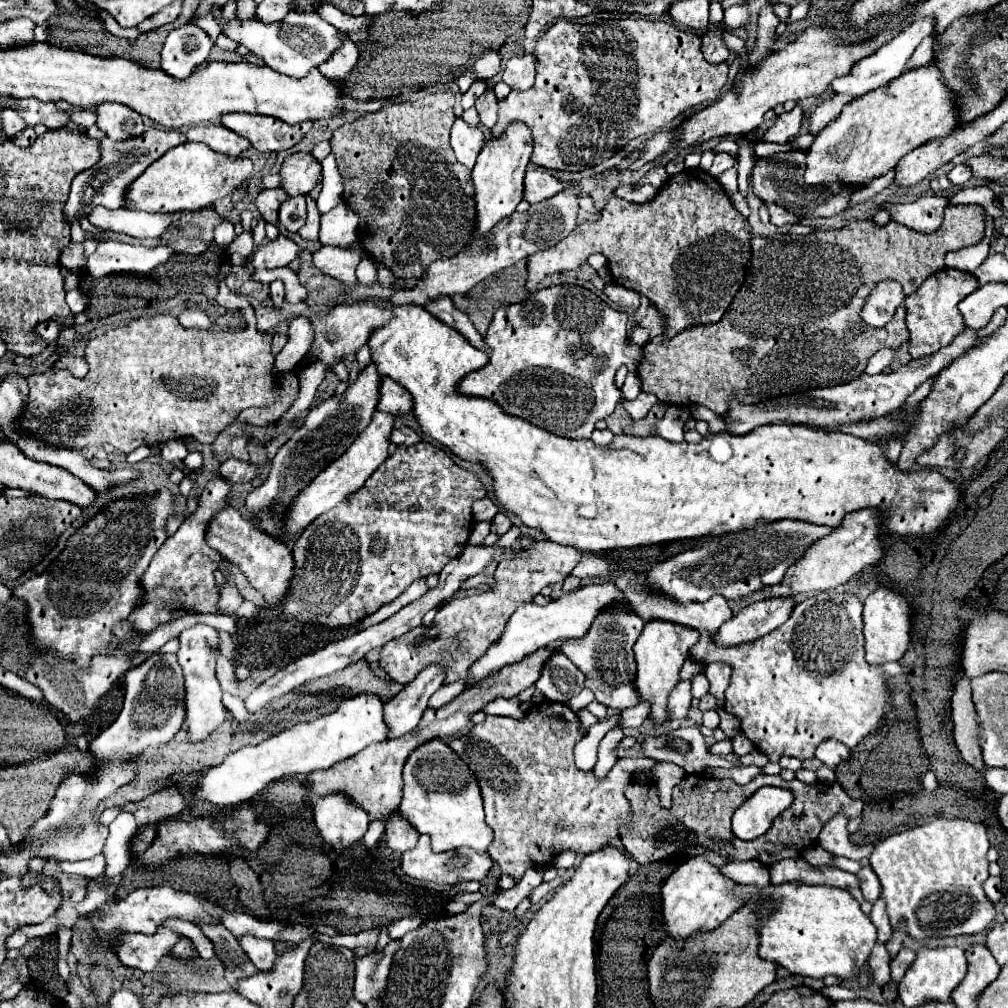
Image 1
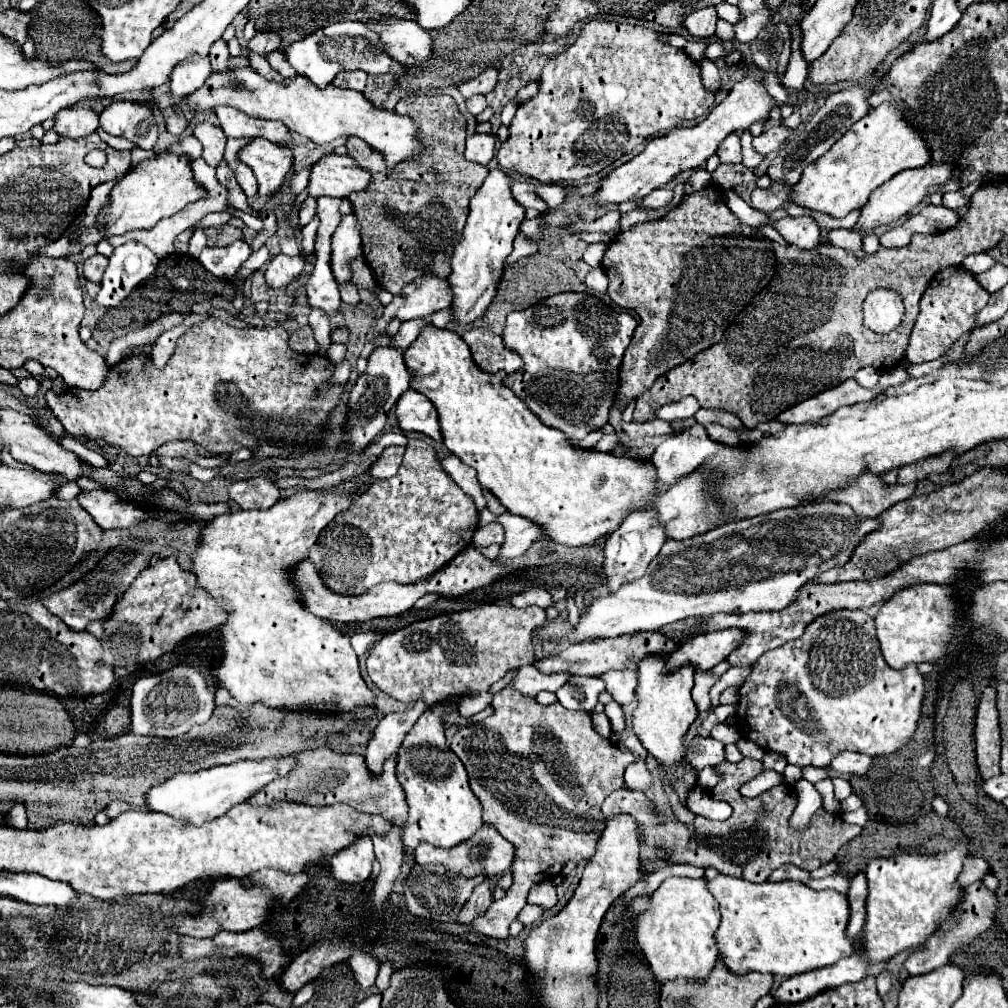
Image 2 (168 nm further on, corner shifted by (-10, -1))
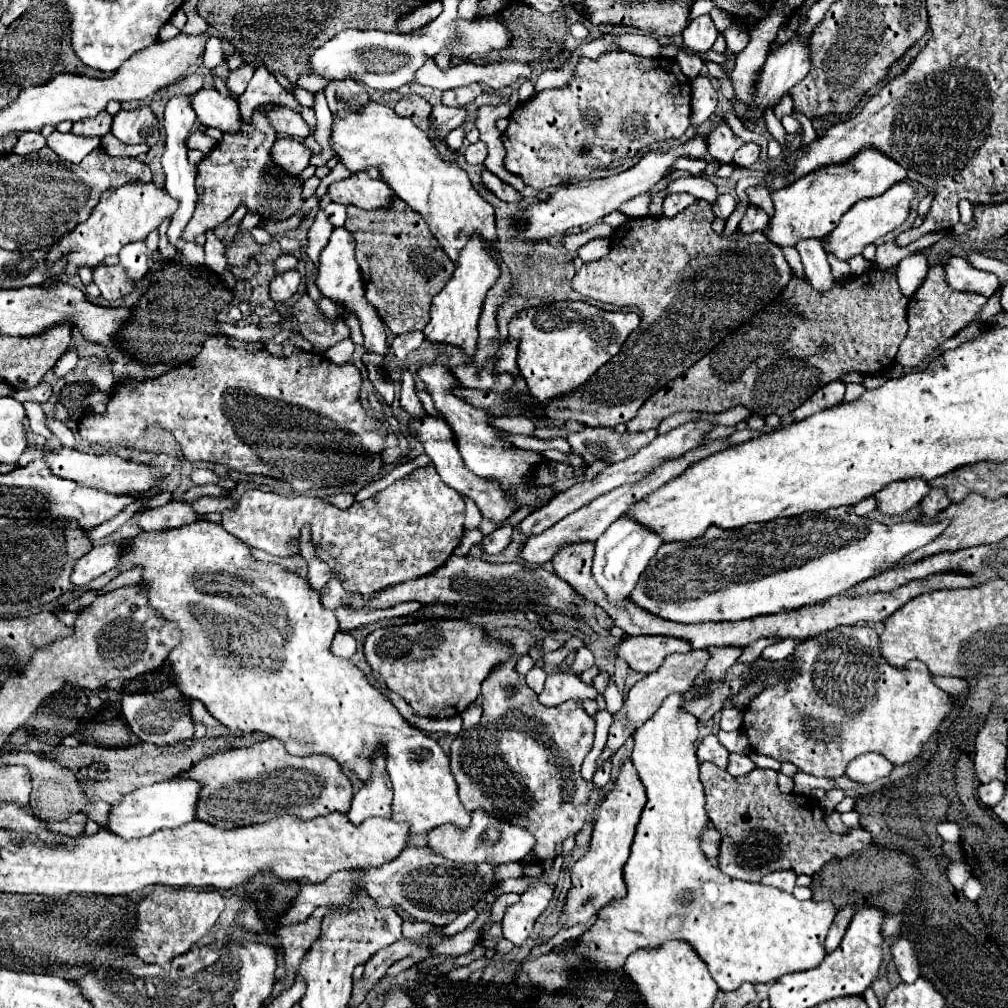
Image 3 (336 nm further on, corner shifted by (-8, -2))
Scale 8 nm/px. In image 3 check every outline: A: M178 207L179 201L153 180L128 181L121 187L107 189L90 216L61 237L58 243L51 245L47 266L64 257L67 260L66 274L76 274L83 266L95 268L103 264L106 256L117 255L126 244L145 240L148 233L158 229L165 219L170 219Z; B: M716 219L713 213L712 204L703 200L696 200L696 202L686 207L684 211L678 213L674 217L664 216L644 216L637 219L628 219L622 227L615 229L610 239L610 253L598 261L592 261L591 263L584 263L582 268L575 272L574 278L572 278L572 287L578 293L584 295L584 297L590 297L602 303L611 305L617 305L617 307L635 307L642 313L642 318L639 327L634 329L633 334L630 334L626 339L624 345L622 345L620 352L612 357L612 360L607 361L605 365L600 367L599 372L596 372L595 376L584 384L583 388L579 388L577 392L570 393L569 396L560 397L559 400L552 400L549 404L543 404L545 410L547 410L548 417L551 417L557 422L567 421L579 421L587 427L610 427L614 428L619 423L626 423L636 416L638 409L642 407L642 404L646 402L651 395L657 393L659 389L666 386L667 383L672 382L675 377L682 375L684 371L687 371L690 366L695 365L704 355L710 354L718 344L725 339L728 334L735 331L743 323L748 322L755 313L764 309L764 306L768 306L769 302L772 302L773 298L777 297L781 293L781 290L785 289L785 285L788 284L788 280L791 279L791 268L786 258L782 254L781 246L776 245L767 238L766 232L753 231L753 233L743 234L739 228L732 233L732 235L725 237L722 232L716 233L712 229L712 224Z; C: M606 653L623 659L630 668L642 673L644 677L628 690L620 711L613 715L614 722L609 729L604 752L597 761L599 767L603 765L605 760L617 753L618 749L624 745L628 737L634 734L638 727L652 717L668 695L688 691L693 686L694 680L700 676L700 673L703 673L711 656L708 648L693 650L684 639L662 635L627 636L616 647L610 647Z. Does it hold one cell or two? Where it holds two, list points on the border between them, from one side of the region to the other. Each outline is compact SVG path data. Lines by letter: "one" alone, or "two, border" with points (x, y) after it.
A: one
B: one
C: two, border (692, 650), (669, 654), (653, 671), (644, 675)

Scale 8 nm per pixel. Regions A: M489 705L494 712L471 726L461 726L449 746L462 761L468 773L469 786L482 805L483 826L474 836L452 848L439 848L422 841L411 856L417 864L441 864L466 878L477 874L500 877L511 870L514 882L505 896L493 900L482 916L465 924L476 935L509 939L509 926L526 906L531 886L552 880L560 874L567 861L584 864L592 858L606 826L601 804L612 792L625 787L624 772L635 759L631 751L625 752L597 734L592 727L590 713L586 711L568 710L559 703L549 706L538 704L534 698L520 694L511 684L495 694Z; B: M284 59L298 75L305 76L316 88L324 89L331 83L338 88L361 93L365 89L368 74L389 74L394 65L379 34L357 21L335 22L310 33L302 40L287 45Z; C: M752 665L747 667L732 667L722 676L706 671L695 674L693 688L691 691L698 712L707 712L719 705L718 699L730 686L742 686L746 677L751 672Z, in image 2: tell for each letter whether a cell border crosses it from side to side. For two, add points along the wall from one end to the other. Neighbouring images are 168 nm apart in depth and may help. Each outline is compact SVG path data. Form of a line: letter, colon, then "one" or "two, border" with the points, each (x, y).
A: two, border (484, 823), (487, 822), (513, 846), (514, 856), (510, 869)
B: two, border (367, 74), (362, 69), (342, 71), (331, 83)
C: two, border (721, 676), (709, 690), (710, 705), (712, 707)

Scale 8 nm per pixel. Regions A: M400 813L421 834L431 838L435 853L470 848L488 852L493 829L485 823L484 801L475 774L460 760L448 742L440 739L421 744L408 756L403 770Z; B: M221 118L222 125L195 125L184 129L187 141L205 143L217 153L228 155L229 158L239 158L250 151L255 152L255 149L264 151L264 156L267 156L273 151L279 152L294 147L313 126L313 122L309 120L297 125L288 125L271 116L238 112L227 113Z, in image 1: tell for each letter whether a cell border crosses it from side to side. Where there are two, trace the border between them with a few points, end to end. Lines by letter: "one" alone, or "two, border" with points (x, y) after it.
A: one
B: two, border (222, 125), (241, 134), (248, 141), (252, 150)

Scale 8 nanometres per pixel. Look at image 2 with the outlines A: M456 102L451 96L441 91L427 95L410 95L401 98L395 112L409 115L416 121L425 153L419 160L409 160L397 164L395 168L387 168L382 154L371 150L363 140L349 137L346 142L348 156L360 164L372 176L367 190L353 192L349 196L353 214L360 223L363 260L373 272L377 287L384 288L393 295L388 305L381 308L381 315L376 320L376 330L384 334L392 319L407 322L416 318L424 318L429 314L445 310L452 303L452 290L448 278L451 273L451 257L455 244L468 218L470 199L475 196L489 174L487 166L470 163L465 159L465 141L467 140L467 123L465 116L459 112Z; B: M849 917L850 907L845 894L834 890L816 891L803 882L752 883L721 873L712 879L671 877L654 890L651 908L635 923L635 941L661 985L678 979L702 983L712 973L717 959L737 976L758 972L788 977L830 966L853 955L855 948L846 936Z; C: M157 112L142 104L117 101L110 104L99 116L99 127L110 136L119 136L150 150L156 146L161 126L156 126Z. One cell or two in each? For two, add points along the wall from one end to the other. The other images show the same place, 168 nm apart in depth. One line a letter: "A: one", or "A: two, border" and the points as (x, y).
A: two, border (446, 280), (433, 274), (421, 275), (410, 281), (397, 294), (393, 295)
B: two, border (704, 878), (705, 888), (715, 899), (720, 914), (719, 924), (713, 935), (718, 958)
C: one

